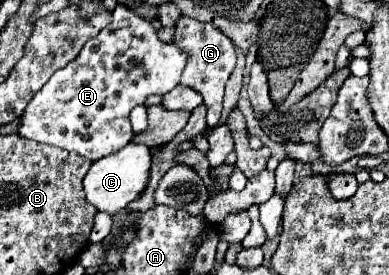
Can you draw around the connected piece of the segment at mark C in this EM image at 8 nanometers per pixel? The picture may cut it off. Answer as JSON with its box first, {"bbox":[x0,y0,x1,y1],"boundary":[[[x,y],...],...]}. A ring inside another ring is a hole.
{"bbox":[83,142,151,214],"boundary":[[[129,142],[119,152],[93,162],[91,170],[87,172],[87,176],[83,180],[87,202],[93,204],[99,212],[107,212],[107,214],[115,214],[115,212],[123,210],[127,204],[137,200],[137,196],[147,188],[149,168],[151,168],[149,148],[145,144]]]}

